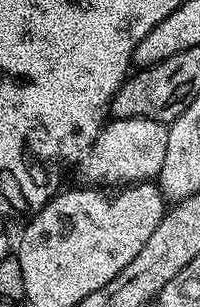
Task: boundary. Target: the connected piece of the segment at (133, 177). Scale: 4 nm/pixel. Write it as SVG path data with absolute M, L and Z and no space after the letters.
M114 119L103 125L98 133L98 138L92 143L90 150L83 155L80 162L83 182L94 187L106 187L102 185L114 185L110 187L125 187L139 181L148 181L157 178L160 167L164 167L164 155L168 152L168 128L161 121L152 119L124 119L123 121Z

